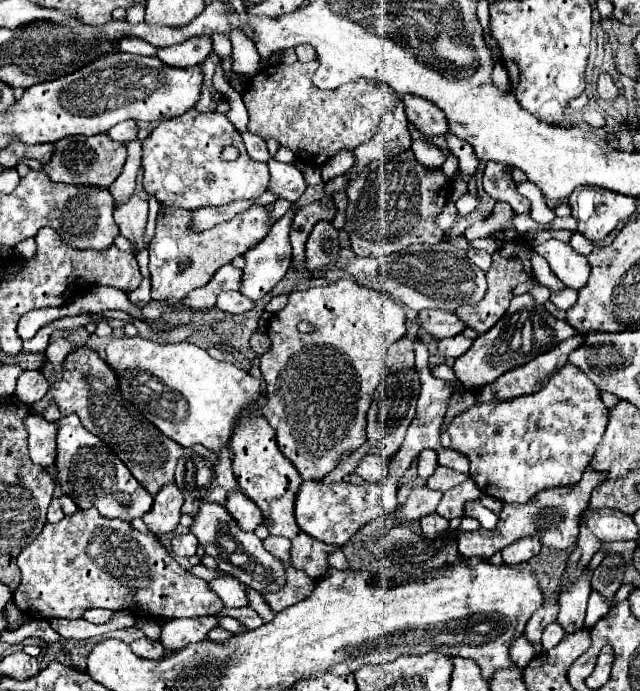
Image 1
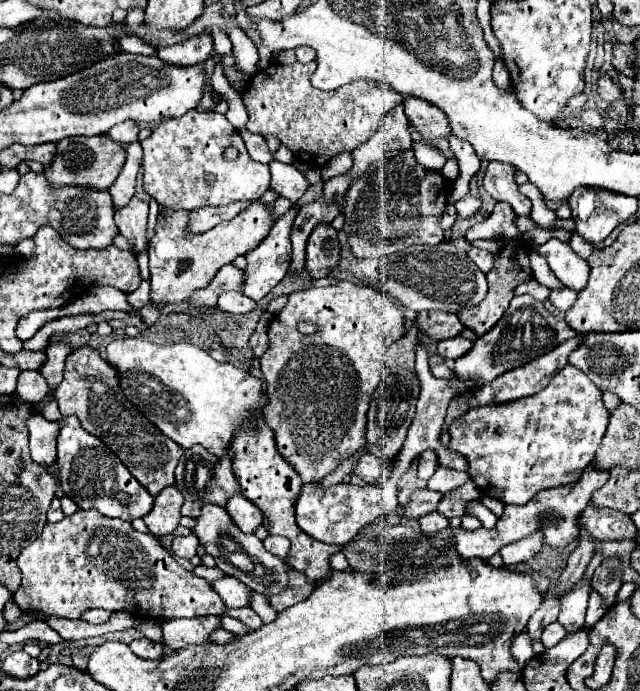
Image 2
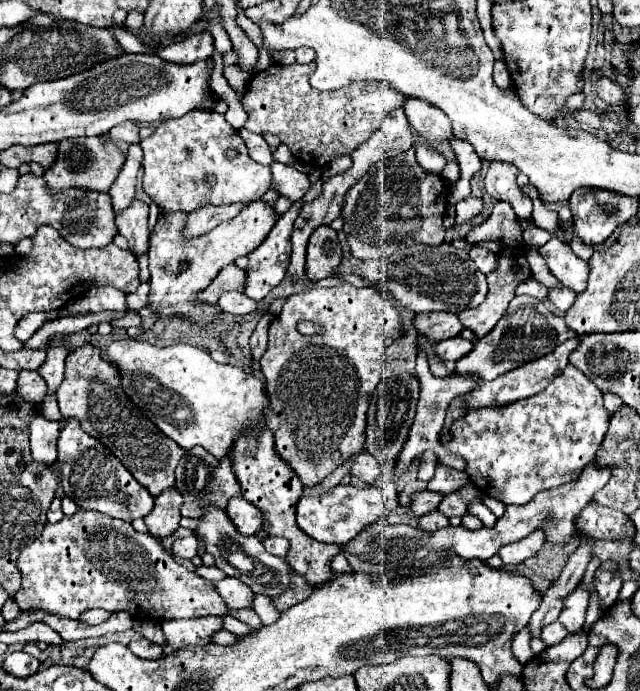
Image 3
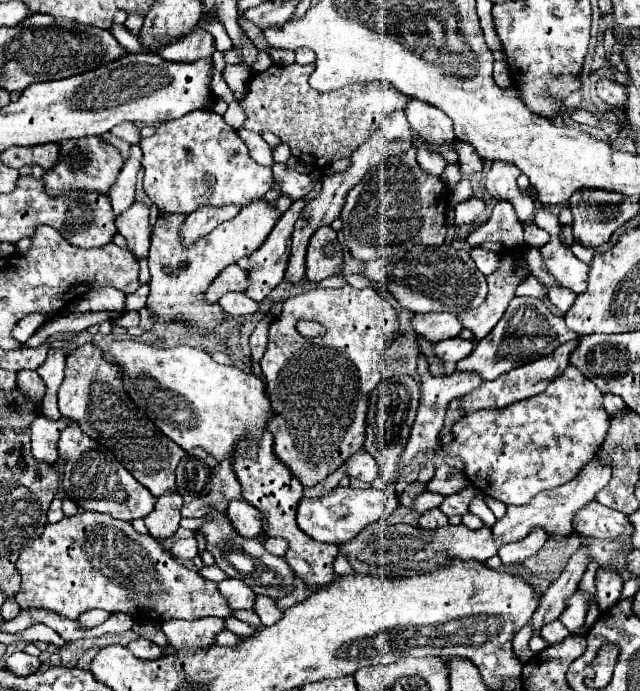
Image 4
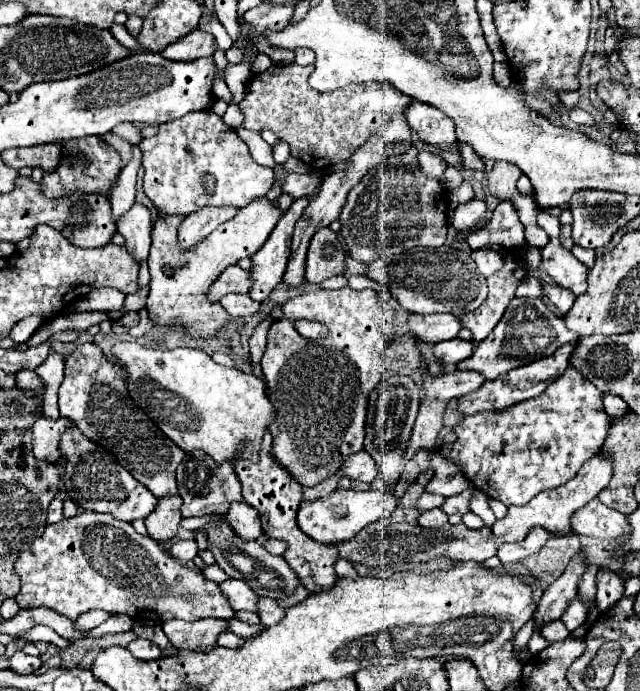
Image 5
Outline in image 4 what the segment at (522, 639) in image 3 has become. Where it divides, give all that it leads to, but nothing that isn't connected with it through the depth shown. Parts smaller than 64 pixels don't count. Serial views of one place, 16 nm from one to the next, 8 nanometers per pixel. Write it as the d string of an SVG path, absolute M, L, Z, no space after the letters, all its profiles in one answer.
M530 622L519 630L512 641L512 649L517 659L524 665L534 654L530 650L529 640L532 637Z

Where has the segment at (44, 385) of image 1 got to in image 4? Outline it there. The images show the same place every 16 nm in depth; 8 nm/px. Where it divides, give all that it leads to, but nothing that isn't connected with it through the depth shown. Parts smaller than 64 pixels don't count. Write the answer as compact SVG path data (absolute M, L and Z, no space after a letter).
M22 370L18 372L18 380L16 380L16 387L20 392L24 392L30 400L42 400L46 394L46 384L44 380L38 376L38 372L34 370Z

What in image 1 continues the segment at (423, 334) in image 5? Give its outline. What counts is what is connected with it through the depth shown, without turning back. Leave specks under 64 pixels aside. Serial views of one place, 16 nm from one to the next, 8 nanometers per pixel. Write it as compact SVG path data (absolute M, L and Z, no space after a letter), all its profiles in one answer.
M422 310L418 314L420 322L424 328L434 336L434 338L448 338L460 334L466 324L454 314L454 312L444 312L444 310Z

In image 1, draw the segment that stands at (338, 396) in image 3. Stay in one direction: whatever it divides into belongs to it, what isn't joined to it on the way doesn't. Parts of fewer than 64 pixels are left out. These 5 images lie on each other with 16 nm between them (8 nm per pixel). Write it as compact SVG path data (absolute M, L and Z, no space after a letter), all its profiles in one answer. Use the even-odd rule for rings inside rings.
M336 280L326 286L292 292L288 304L268 322L272 348L260 356L260 370L266 382L266 400L262 414L276 430L280 452L298 468L304 480L320 480L332 472L338 462L348 458L366 440L366 412L372 396L386 372L388 348L406 334L404 308L384 292L368 290L352 280ZM298 322L314 326L312 332L298 332Z

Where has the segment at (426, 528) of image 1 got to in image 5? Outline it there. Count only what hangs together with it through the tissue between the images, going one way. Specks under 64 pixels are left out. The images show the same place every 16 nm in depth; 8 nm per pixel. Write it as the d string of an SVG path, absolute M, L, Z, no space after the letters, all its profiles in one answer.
M434 508L434 510L422 512L420 518L418 518L418 524L422 528L438 528L442 524L448 524L448 516L440 508Z

